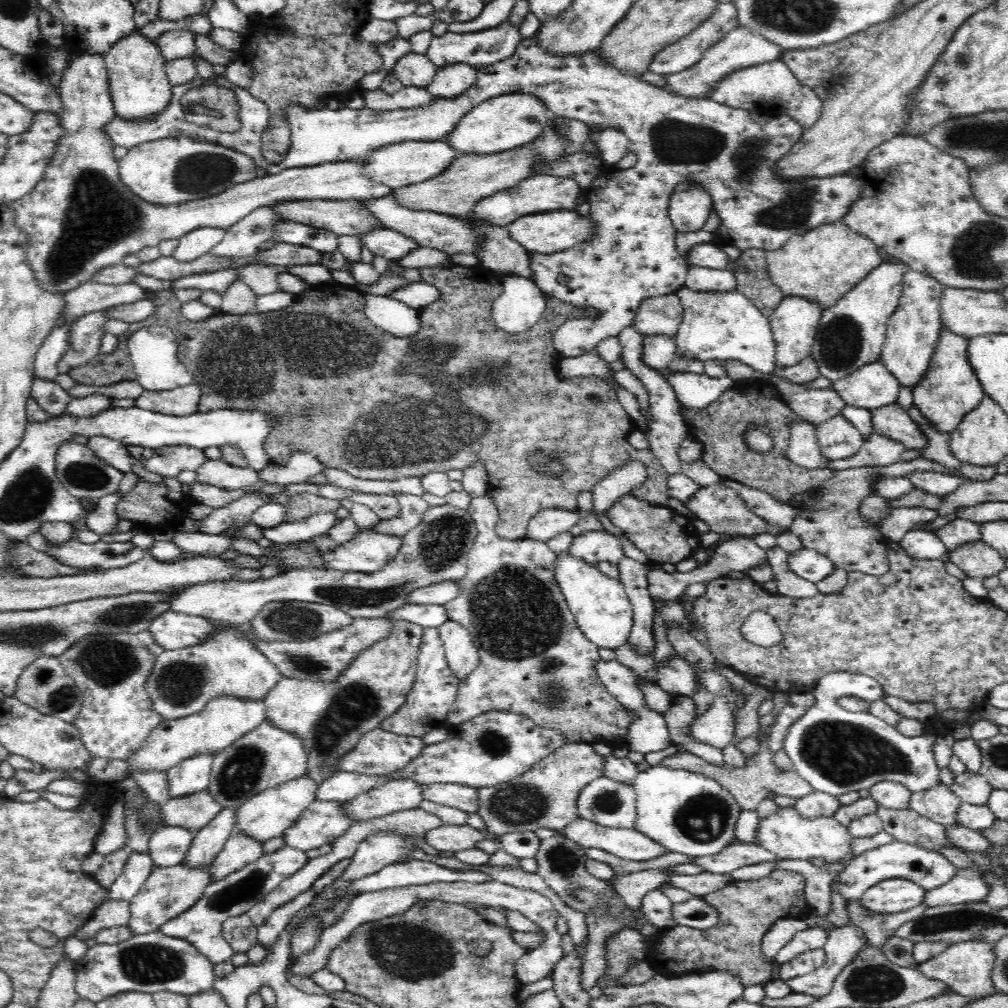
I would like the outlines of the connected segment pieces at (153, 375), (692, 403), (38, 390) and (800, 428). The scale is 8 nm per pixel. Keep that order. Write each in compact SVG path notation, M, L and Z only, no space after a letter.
M151 325L129 336L127 347L135 370L134 378L145 390L163 392L194 384L193 377L177 357L178 346L175 334L165 326Z
M677 366L674 369L666 370L669 384L673 385L678 396L680 408L688 409L706 408L715 400L722 397L722 394L736 386L736 382L728 375L724 378L711 378L705 372L702 374L688 372Z
M35 378L31 396L39 404L39 407L52 417L63 414L72 399L68 391L63 390L56 382L42 378Z
M804 420L790 422L791 440L787 457L804 468L826 468L831 460L820 453L820 443L816 437L816 425Z

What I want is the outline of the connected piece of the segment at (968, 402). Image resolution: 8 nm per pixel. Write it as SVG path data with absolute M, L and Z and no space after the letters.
M943 327L922 380L911 390L913 405L937 430L951 434L964 415L976 408L986 394L968 361L968 337Z

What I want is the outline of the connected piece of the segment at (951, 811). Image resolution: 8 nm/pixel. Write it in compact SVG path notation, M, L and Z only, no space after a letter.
M940 784L927 792L912 793L909 808L948 827L958 823L958 808L962 804L948 786Z

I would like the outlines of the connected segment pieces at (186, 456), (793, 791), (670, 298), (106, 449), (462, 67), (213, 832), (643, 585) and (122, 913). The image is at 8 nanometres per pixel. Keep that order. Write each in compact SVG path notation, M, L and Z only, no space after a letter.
M176 444L158 448L154 456L148 459L141 457L140 460L143 468L148 472L160 474L162 477L177 478L184 470L198 470L209 459L204 454L204 449Z
M759 745L758 752L753 758L746 758L747 766L745 768L732 768L725 764L724 767L716 767L708 764L702 758L695 756L692 752L680 750L674 756L664 758L660 764L667 768L675 770L688 770L689 772L698 772L709 778L714 778L725 789L728 790L738 802L742 811L756 811L762 800L766 799L768 794L776 793L779 796L788 796L796 801L800 798L805 798L815 789L802 779L795 771L790 773L782 773L776 769L774 765L774 753L768 751L768 745Z
M673 293L642 300L632 326L645 337L664 334L675 338L683 318L680 299Z
M94 435L88 439L87 445L94 451L94 454L104 462L114 466L128 474L138 464L139 459L130 455L126 449L127 445L108 436Z
M464 63L450 64L438 68L426 89L434 100L454 100L464 94L476 79L477 67Z
M223 808L204 828L197 830L184 864L204 868L214 863L229 836L235 831L239 808Z
M624 555L618 562L619 580L625 588L633 608L633 627L628 643L636 647L640 655L653 655L654 601L648 590L647 574L650 565L642 564Z
M106 900L97 906L93 916L80 930L75 932L74 936L85 942L87 939L94 938L101 928L127 925L130 917L128 900L112 900L112 902Z

